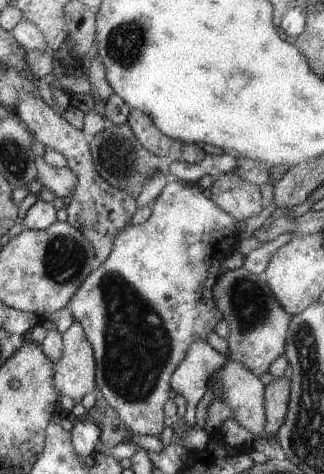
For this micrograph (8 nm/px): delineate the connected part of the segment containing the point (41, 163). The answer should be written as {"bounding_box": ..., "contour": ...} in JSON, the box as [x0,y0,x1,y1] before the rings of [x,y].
{"bounding_box":[36,157,78,200],"contour":[[[36,157],[37,179],[41,181],[42,186],[46,186],[56,196],[61,196],[69,200],[75,192],[78,180],[75,174],[67,166],[57,168],[45,162],[43,157]]]}

